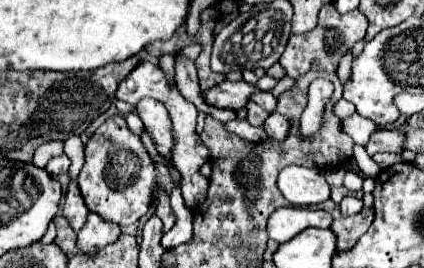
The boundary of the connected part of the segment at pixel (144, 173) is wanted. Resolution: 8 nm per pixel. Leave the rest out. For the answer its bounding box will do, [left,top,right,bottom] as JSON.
[78,116,158,226]

